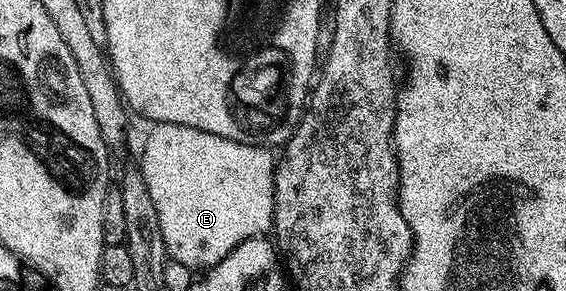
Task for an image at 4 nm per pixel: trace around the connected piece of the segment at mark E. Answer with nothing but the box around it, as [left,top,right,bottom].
[138,121,277,269]

